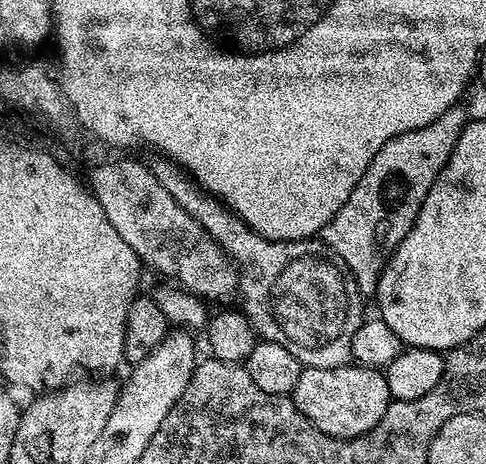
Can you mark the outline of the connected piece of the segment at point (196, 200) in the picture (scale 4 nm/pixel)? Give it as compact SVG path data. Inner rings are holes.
M156 157L150 163L154 177L162 181L162 189L194 217L194 221L201 223L202 229L209 234L236 264L238 272L238 299L241 299L242 310L252 322L257 336L265 343L277 343L282 349L290 349L294 357L304 367L317 367L318 369L334 369L346 367L353 362L352 342L354 333L364 323L365 296L361 295L356 278L346 274L346 268L324 244L323 238L313 237L299 239L298 241L274 241L262 237L244 219L240 219L230 208L224 206L214 195L208 194L191 175L177 167L171 159Z

